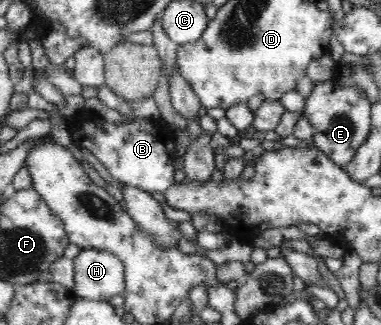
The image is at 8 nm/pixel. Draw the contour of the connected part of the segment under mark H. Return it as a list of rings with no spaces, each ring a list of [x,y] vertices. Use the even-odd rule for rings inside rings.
[[[83,249],[73,259],[74,293],[80,298],[109,301],[114,295],[122,295],[125,288],[125,267],[120,258],[112,252],[98,249]]]

